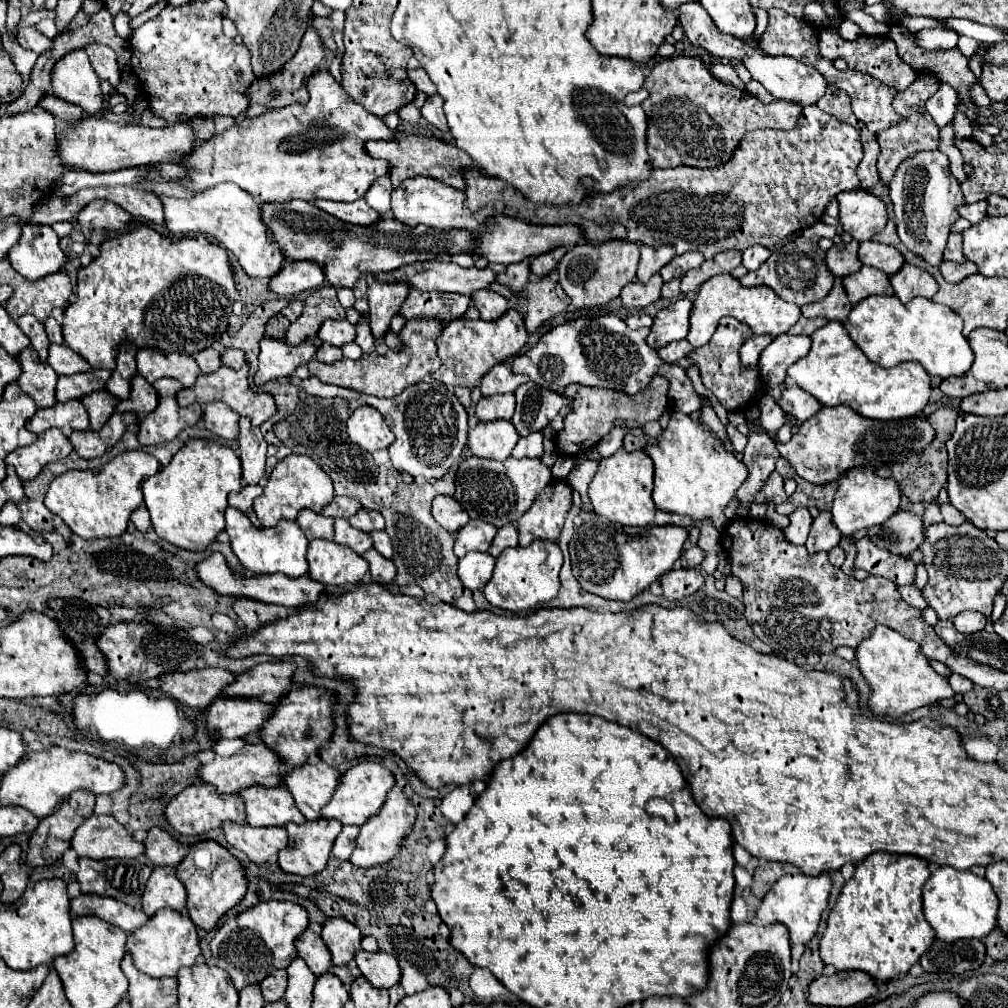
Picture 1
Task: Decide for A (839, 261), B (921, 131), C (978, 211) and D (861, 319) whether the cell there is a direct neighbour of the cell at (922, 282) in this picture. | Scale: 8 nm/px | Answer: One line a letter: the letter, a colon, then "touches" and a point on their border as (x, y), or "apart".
A: apart
B: apart
C: apart
D: touches (911, 299)

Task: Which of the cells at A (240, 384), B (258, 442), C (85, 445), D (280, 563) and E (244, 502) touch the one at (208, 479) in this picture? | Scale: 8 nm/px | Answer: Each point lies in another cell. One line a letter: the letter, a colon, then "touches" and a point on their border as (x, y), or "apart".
A: apart
B: touches (240, 464)
C: apart
D: touches (224, 517)
E: touches (230, 492)

